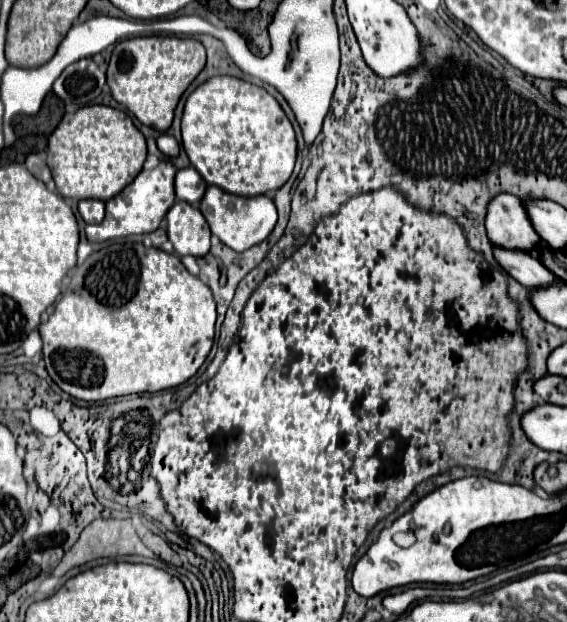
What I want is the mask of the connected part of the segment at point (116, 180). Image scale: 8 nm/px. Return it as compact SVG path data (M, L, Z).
M84 106L74 114L66 114L58 128L48 138L48 166L52 170L52 178L56 182L56 190L64 198L82 200L82 198L100 198L102 202L110 200L112 196L120 194L142 170L146 160L146 140L142 132L134 126L132 118L116 108L110 106Z

